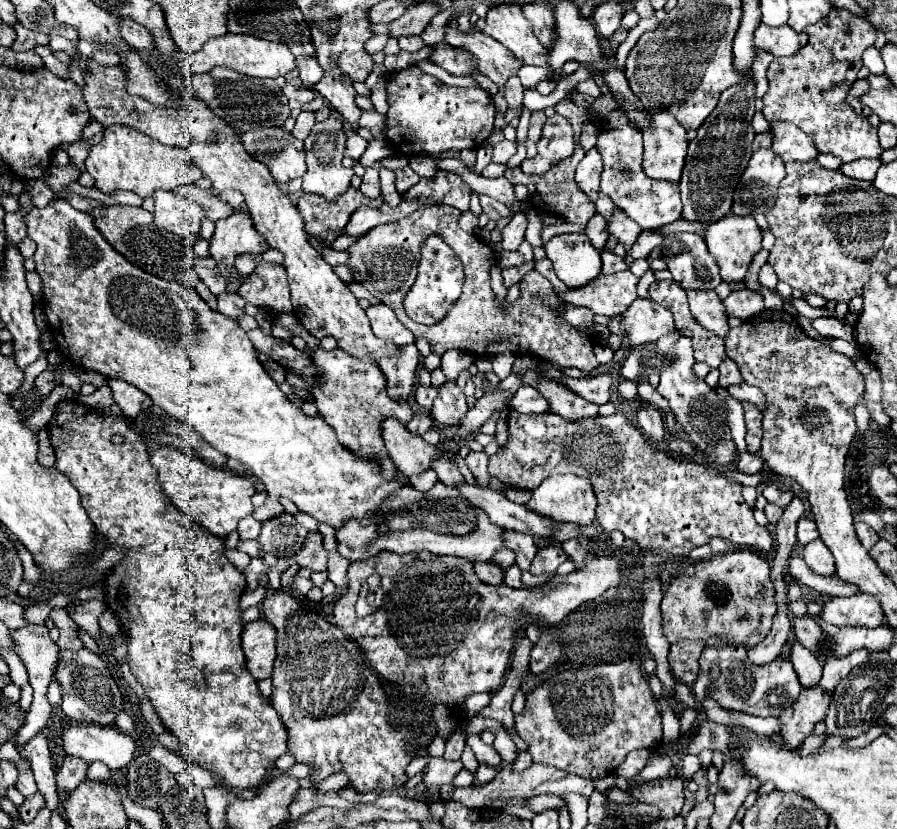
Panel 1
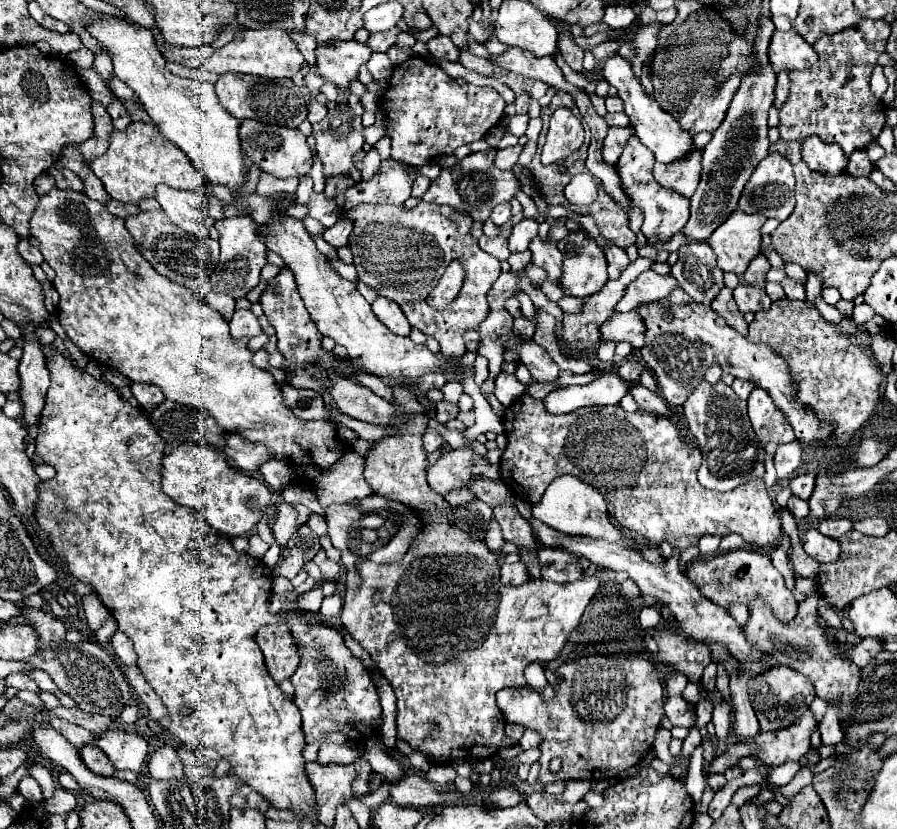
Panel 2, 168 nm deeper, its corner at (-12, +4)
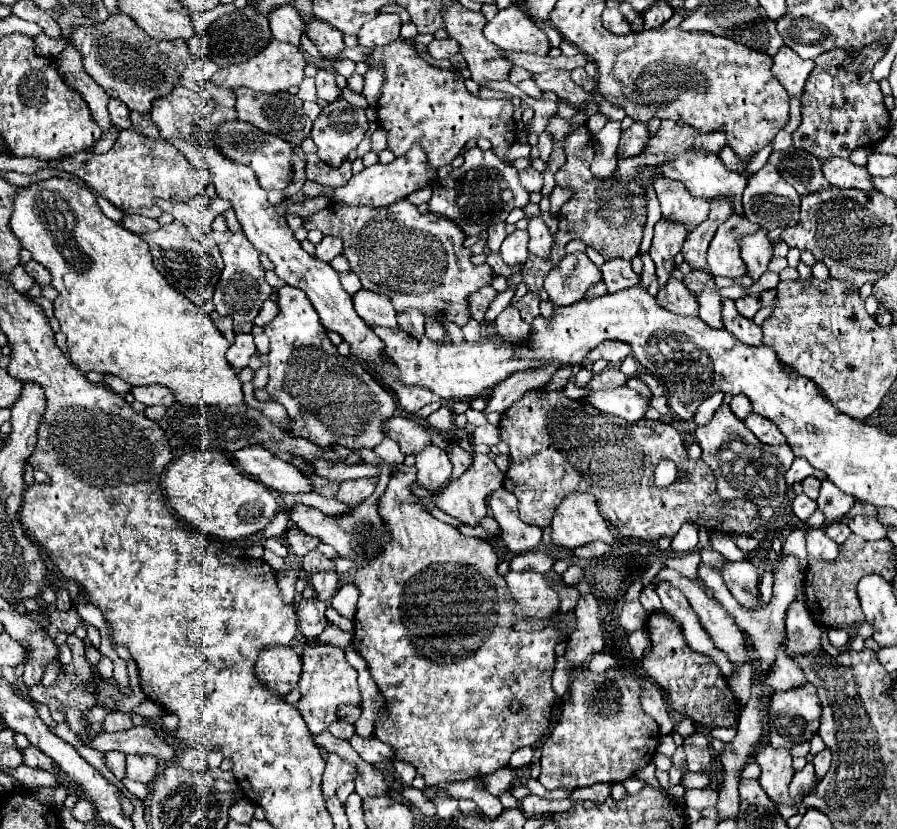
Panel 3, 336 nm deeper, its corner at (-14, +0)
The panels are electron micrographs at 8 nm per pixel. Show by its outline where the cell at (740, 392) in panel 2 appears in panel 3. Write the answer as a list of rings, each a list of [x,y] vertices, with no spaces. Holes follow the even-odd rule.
[[[734,396],[732,402],[730,402],[730,410],[732,410],[732,414],[734,414],[738,420],[744,420],[744,418],[752,412],[750,402],[748,402],[744,396]]]

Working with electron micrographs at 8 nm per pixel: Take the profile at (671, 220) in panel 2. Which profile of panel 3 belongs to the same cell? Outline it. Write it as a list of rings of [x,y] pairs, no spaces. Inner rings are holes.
[[[660,220],[654,228],[650,258],[656,264],[656,276],[660,288],[668,284],[670,272],[676,268],[674,256],[682,250],[686,234],[688,232],[682,232],[682,228],[676,228],[676,224],[666,224],[666,220]]]

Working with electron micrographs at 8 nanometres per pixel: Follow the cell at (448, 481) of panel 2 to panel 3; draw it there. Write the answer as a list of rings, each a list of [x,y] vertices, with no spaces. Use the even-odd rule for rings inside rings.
[[[476,454],[472,468],[468,468],[466,474],[460,476],[458,480],[450,480],[450,484],[446,484],[446,488],[442,488],[442,492],[438,492],[438,496],[434,496],[434,500],[440,510],[454,516],[464,526],[478,526],[480,520],[488,514],[486,496],[490,492],[494,492],[496,488],[500,488],[502,482],[504,482],[504,474],[496,468],[496,464],[490,460],[490,456]]]

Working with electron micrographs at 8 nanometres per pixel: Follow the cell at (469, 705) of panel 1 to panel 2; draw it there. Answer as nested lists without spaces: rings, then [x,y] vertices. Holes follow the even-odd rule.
[[[582,656],[564,662],[556,670],[556,692],[552,700],[544,700],[538,690],[532,688],[504,688],[496,694],[498,708],[506,722],[518,722],[542,736],[540,756],[540,784],[554,780],[610,780],[630,766],[636,766],[642,756],[652,750],[654,736],[664,718],[664,688],[660,684],[654,664],[646,658],[608,658],[608,656]],[[552,758],[562,760],[560,772],[552,774],[548,764]]]

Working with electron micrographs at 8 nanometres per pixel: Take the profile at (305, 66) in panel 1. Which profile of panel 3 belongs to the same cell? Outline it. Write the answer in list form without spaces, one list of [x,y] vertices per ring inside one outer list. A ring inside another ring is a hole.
[[[284,4],[284,6],[274,8],[270,12],[268,20],[270,20],[272,36],[276,40],[300,46],[300,36],[304,32],[304,28],[302,28],[302,20],[300,20],[300,16],[298,16],[298,12],[296,12],[294,6]]]

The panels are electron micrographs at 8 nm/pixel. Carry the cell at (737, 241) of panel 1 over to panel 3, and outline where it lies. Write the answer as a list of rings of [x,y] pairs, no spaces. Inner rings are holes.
[[[732,214],[726,222],[722,222],[708,246],[708,266],[714,276],[728,276],[728,278],[740,278],[746,274],[746,268],[742,264],[742,258],[738,256],[738,234],[750,234],[754,232],[754,224],[750,224],[746,218],[740,218]]]

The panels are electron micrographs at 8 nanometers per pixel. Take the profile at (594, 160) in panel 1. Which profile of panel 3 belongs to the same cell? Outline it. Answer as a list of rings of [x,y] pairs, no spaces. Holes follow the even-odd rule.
[[[634,122],[628,130],[622,132],[620,136],[620,144],[618,144],[618,156],[620,158],[630,158],[630,156],[638,156],[646,144],[650,140],[650,130],[648,124],[644,122]]]

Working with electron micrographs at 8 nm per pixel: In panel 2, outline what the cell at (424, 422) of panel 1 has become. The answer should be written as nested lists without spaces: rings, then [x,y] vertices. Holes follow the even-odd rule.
[[[426,428],[426,432],[424,432],[424,450],[430,454],[440,446],[442,446],[442,434],[434,428]]]

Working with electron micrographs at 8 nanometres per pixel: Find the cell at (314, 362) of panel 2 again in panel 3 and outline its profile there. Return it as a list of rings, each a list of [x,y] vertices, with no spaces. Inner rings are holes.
[[[282,286],[278,288],[278,296],[280,314],[264,326],[270,338],[270,378],[266,390],[274,402],[286,408],[292,424],[284,432],[294,438],[308,438],[320,448],[338,444],[352,452],[362,448],[374,450],[386,438],[384,422],[396,412],[394,398],[354,356],[342,356],[342,362],[338,362],[338,350],[328,340],[326,328],[322,328],[318,312],[314,312],[304,292]]]

